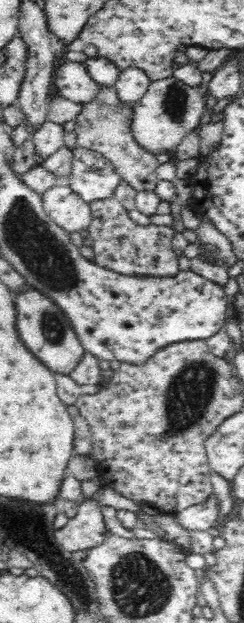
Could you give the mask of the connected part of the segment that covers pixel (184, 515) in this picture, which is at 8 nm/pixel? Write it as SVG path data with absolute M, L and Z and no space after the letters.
M213 494L201 506L192 505L173 514L176 524L182 526L185 533L194 532L194 530L208 531L209 528L221 525L221 519L218 518L217 513L217 500Z

